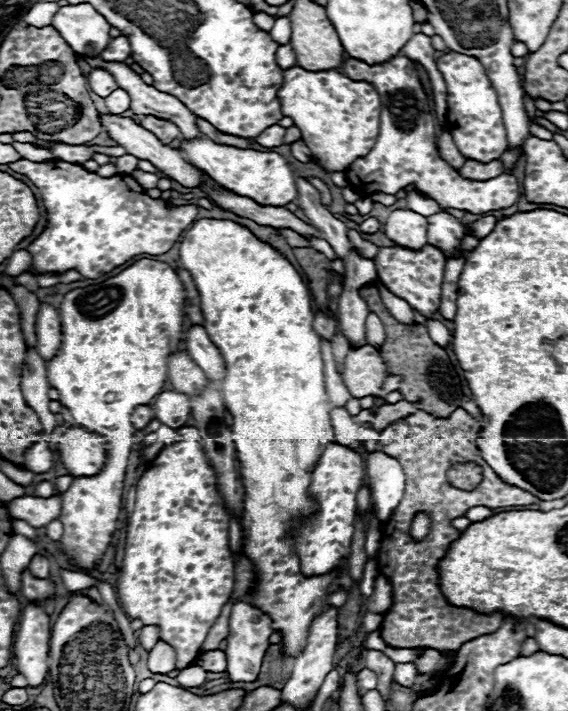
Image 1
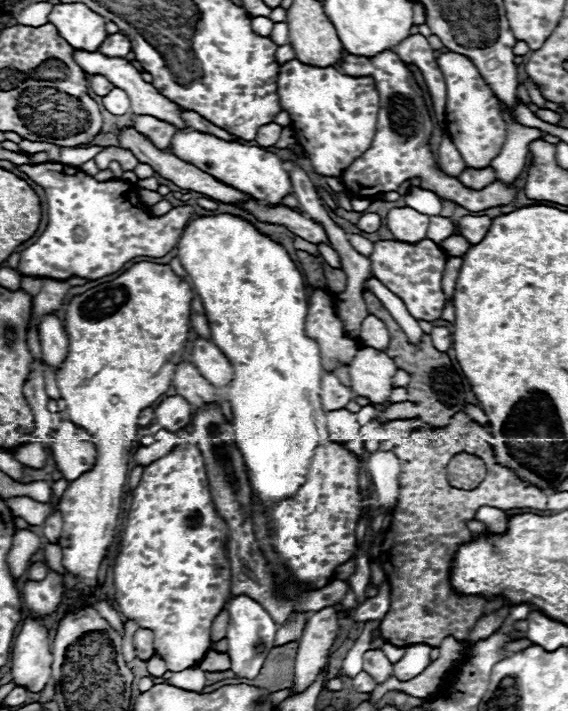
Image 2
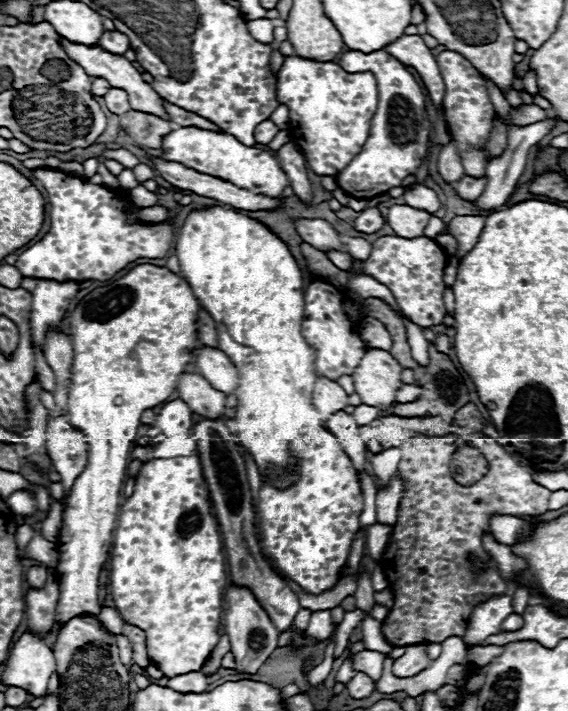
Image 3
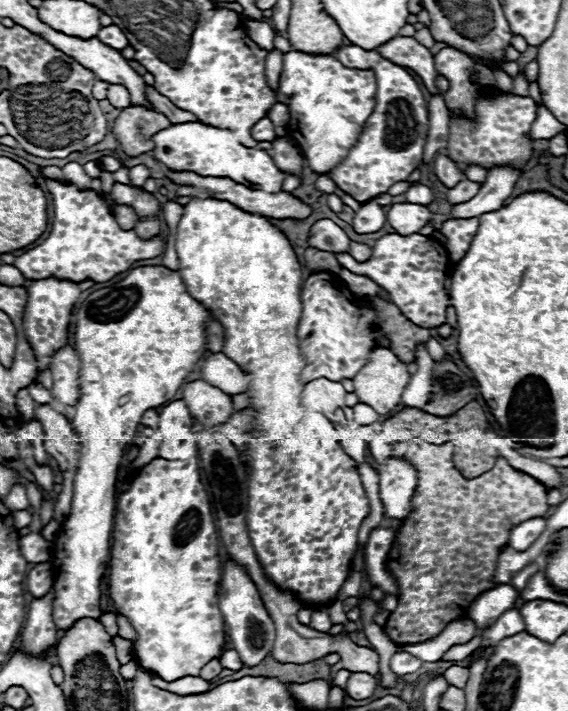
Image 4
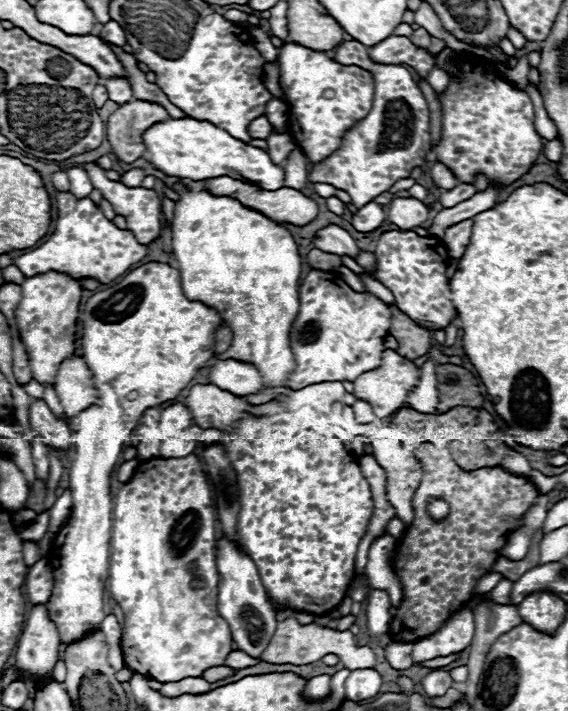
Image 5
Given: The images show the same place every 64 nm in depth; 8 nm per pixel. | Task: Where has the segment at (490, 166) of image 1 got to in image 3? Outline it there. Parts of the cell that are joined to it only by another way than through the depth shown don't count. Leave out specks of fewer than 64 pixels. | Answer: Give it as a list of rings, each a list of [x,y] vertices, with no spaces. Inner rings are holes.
[[[462,176],[462,178],[456,182],[454,190],[456,190],[456,194],[458,194],[462,200],[474,200],[474,198],[478,198],[478,196],[484,192],[486,184],[488,184],[488,178],[486,178],[486,176],[482,176],[482,178]]]

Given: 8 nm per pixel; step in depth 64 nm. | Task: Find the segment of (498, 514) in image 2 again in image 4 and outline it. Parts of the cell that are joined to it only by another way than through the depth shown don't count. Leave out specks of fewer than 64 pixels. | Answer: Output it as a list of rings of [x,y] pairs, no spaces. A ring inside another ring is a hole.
[[[544,518],[524,520],[522,524],[518,524],[518,526],[514,526],[510,530],[508,546],[514,548],[516,552],[524,552],[544,532],[544,526],[546,526],[546,520]]]

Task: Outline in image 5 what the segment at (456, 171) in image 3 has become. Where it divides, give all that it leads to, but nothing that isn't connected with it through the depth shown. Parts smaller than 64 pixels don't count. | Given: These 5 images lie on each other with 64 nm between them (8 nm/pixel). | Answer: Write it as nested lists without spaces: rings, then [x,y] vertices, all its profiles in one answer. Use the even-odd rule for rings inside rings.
[[[436,162],[434,166],[432,166],[432,180],[440,186],[440,188],[444,188],[444,190],[452,190],[452,186],[456,186],[456,182],[458,182],[458,178],[454,176],[454,172],[448,168],[448,166],[444,166],[442,162]]]

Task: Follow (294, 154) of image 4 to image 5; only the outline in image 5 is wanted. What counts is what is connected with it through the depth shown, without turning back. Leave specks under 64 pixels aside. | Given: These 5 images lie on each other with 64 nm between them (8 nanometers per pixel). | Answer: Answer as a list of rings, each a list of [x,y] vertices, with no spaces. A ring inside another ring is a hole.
[[[272,132],[268,138],[268,156],[272,158],[272,162],[276,162],[278,166],[284,164],[284,160],[296,150],[296,142],[288,136],[288,134],[278,134],[278,132]]]

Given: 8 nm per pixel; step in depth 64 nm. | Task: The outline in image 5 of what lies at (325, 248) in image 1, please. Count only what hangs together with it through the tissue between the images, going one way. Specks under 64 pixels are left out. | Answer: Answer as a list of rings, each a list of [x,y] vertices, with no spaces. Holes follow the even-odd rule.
[[[384,232],[380,236],[374,255],[377,267],[374,273],[360,268],[354,258],[340,256],[342,264],[354,274],[368,274],[380,281],[396,298],[396,306],[404,310],[418,326],[428,326],[428,330],[440,330],[456,318],[456,308],[450,300],[450,286],[446,278],[446,268],[450,262],[446,244],[436,236],[418,236],[416,232]]]

